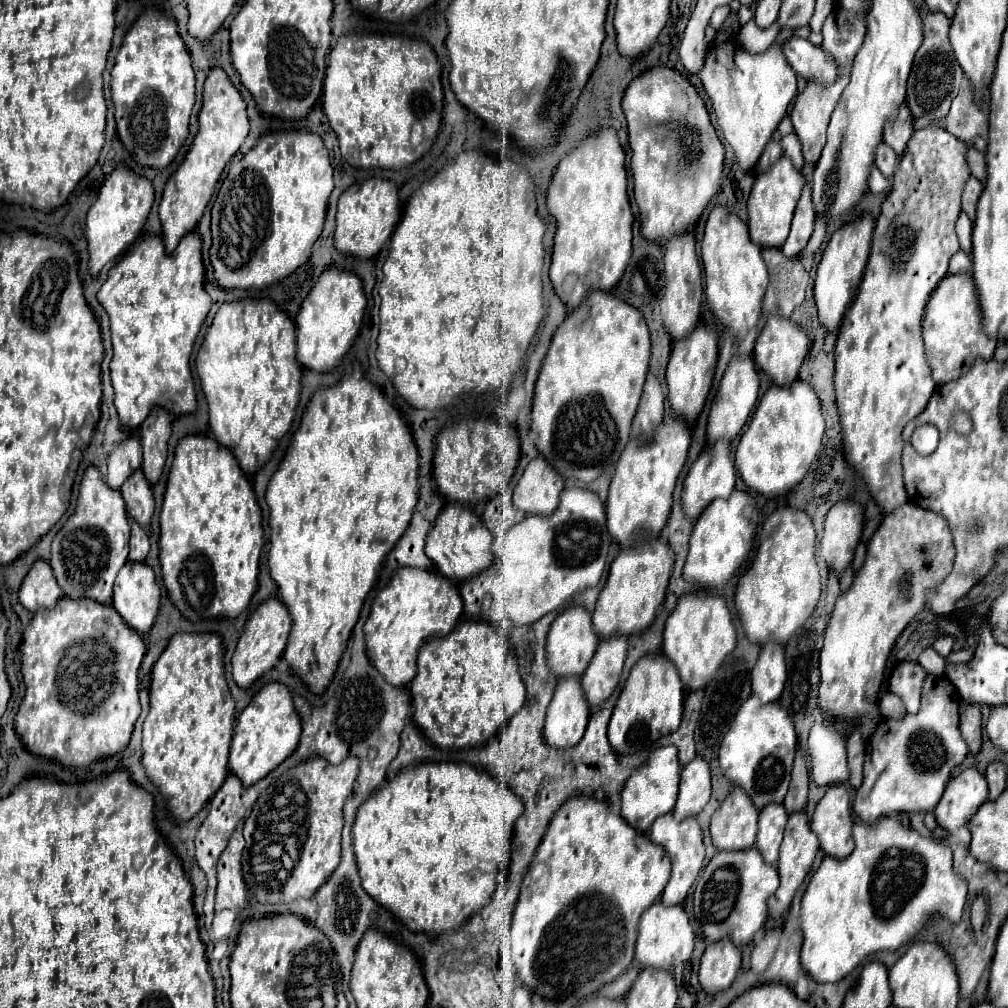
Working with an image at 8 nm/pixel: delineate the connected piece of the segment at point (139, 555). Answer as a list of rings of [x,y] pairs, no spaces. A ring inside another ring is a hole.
[[[130,518],[130,528],[132,528],[132,534],[130,534],[130,558],[136,560],[136,562],[144,562],[148,550],[150,550],[150,542],[148,542],[148,534],[146,530]]]

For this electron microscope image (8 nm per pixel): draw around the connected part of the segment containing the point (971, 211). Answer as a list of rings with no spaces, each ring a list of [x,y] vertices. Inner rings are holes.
[[[970,178],[964,186],[964,192],[962,192],[962,210],[968,214],[970,220],[974,220],[974,214],[976,214],[976,202],[982,194],[982,188],[984,184],[976,178]]]

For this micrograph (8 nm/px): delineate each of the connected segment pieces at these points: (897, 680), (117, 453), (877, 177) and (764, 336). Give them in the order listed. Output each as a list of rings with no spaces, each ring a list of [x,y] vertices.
[[[914,662],[898,664],[898,668],[890,676],[888,690],[892,694],[896,694],[904,702],[908,714],[916,714],[918,712],[920,688],[922,688],[922,680],[924,678],[926,678],[924,668],[920,664],[914,664]]]
[[[130,434],[130,438],[122,440],[108,454],[108,474],[106,482],[112,488],[120,488],[124,480],[142,464],[142,446],[138,434]]]
[[[872,168],[870,172],[872,172],[872,174],[868,176],[868,178],[870,178],[870,180],[868,180],[868,190],[870,190],[870,192],[884,192],[884,190],[890,188],[890,180],[886,180],[886,178],[880,174],[878,168]]]
[[[770,316],[762,334],[756,338],[756,346],[754,346],[754,362],[758,364],[758,368],[768,374],[774,384],[778,386],[788,386],[798,378],[798,370],[802,366],[802,360],[806,358],[810,350],[810,342],[804,330],[800,330],[792,320],[784,318],[784,316]]]

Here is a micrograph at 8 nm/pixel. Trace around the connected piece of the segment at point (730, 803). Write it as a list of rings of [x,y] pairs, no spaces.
[[[734,788],[710,820],[712,844],[718,850],[744,850],[754,846],[758,810],[742,788]]]

